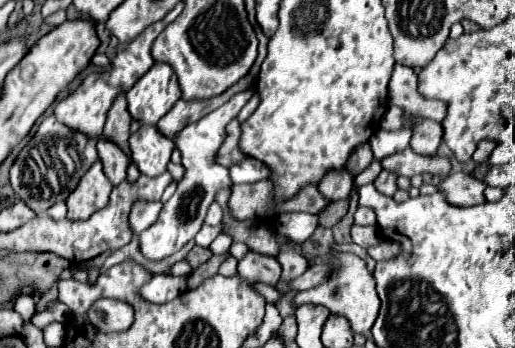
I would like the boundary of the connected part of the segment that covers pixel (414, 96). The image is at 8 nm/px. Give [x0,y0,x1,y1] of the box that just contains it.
[388,65,446,123]

